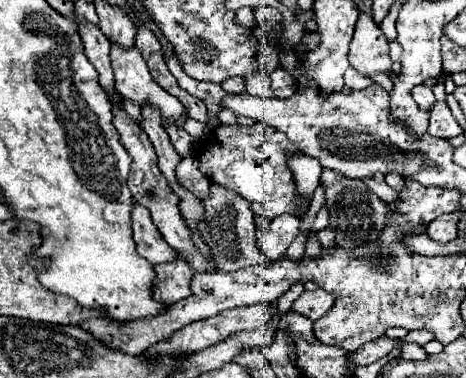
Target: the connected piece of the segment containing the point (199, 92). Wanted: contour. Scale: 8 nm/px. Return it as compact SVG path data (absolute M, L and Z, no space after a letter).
M172 55L172 57L168 59L168 69L170 69L170 73L176 77L176 81L178 81L178 85L180 85L182 89L186 89L190 95L194 95L194 97L198 97L198 99L202 99L202 101L206 103L209 118L207 123L208 129L214 131L216 127L219 127L221 123L218 121L217 116L218 111L220 111L222 97L226 97L226 91L224 91L218 83L200 83L200 81L196 81L196 79L188 77L188 75L182 71L182 67L180 67L180 63L178 63L178 59L176 59L176 55Z

